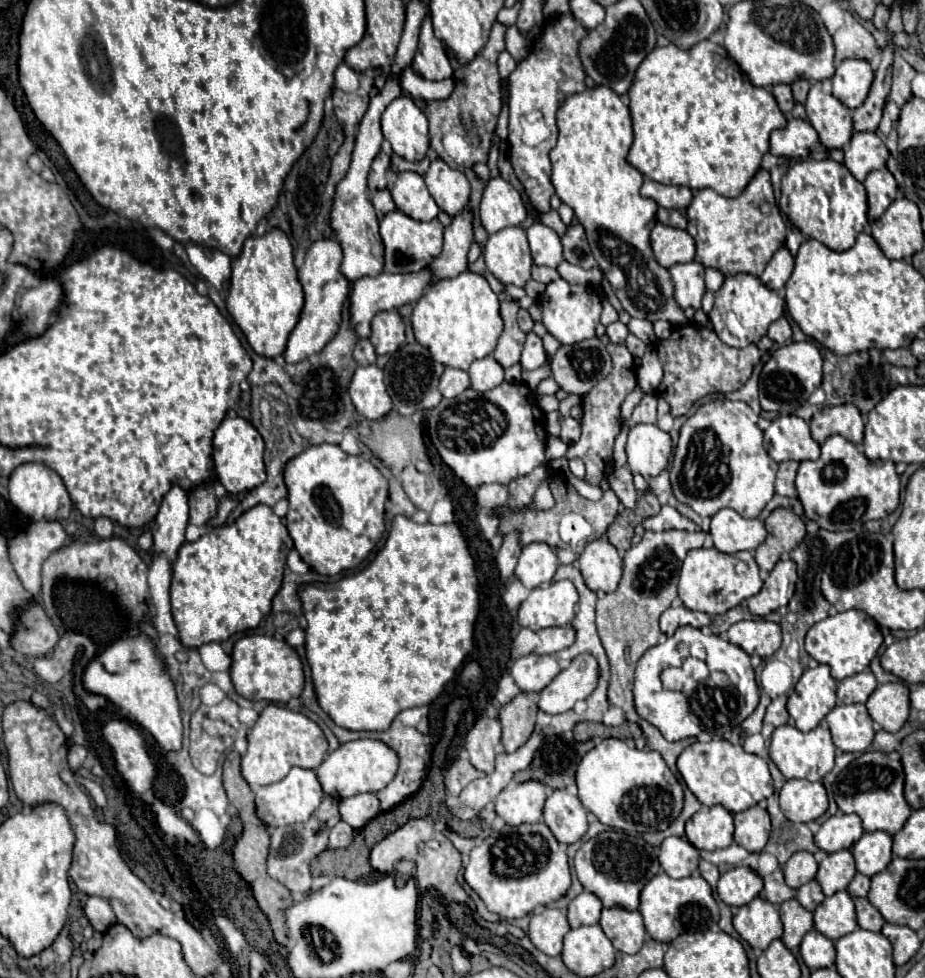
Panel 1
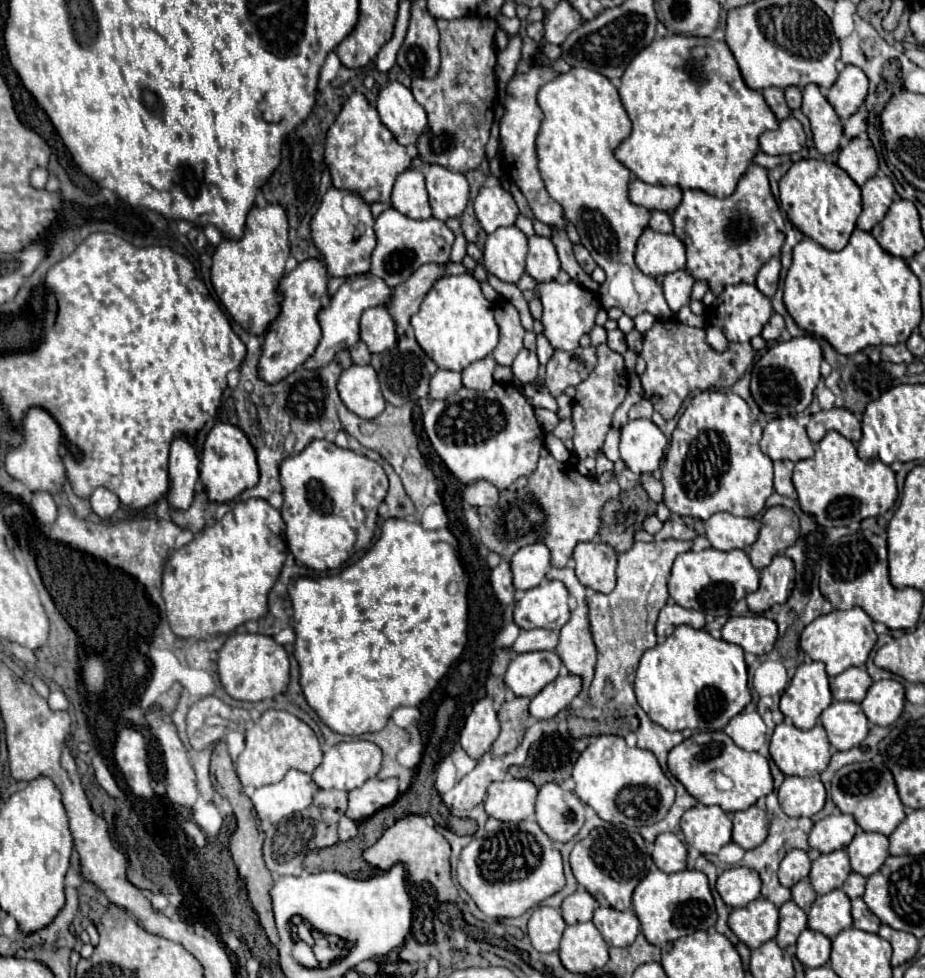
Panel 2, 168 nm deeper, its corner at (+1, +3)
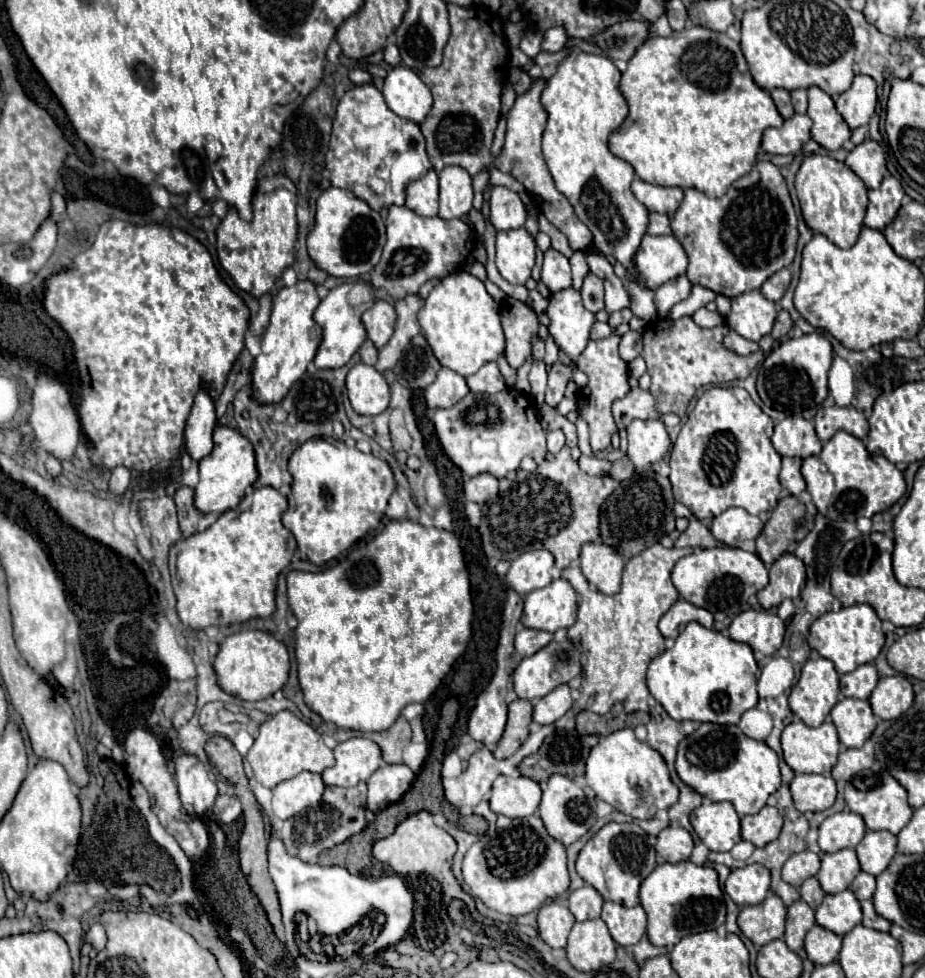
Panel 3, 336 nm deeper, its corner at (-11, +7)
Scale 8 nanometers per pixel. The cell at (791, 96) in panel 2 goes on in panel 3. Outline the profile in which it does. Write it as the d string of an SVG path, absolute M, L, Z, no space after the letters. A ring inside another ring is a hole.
M793 90L791 100L793 100L795 112L805 114L805 110L807 110L807 90Z

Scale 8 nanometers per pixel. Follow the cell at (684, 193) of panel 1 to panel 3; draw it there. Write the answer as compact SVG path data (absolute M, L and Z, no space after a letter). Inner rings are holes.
M639 178L633 180L631 192L649 212L659 212L659 214L667 214L667 216L673 216L683 202L681 188L653 186L653 184L647 184Z

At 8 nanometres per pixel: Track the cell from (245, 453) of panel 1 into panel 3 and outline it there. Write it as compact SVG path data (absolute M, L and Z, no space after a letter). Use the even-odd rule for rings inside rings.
M217 426L213 430L213 450L209 456L199 460L199 482L195 486L195 508L203 514L217 512L223 514L225 510L237 508L241 498L245 496L245 488L257 480L257 466L255 466L255 452L247 438L243 438L237 430L227 426Z

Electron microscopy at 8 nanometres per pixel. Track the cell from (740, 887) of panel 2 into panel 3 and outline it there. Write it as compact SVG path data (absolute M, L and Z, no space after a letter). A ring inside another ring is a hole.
M749 864L729 874L725 882L725 892L731 896L731 900L737 906L759 904L765 900L769 892L769 882L771 882L771 874L765 866Z

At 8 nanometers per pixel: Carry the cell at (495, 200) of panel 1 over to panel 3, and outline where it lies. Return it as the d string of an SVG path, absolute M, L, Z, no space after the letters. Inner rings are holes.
M495 186L491 192L491 224L495 230L511 230L511 228L521 228L525 224L527 212L521 202L521 198L505 188L505 186Z

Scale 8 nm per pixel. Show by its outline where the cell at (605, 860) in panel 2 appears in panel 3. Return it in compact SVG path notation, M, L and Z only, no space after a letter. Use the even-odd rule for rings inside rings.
M609 822L593 838L589 838L589 842L579 852L575 864L577 874L587 884L591 884L603 896L603 900L611 900L623 906L639 904L639 886L657 864L655 864L655 848L651 844L645 844L643 836L639 836L637 832L639 828L635 824Z

